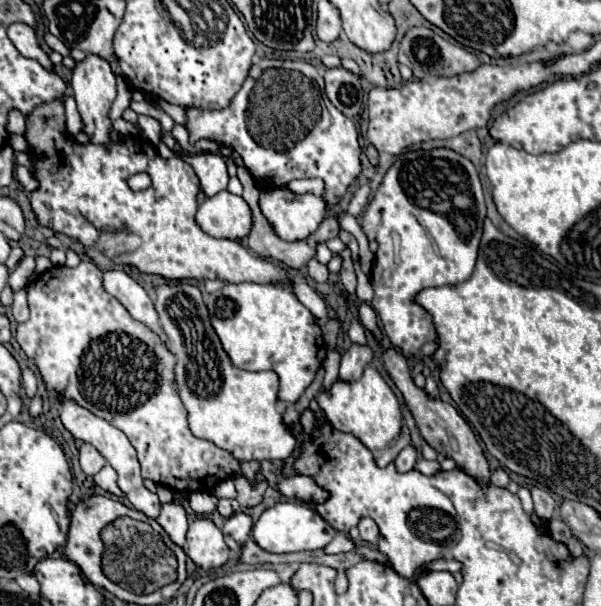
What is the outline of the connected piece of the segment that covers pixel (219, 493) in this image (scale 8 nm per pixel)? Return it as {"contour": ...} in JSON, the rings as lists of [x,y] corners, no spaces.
{"contour":[[[228,478],[228,480],[222,480],[216,484],[216,488],[212,490],[212,494],[216,498],[236,498],[236,486],[234,482]]]}

